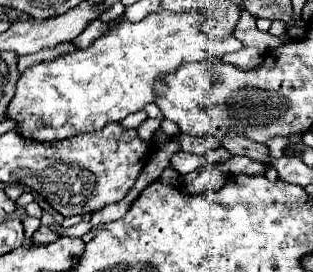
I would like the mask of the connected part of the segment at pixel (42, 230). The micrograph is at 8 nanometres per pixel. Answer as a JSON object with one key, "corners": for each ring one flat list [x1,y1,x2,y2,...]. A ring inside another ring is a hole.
{"corners":[[41,225,33,235,33,245,47,245,47,243,53,243,55,239,59,239,59,233,47,225]]}

